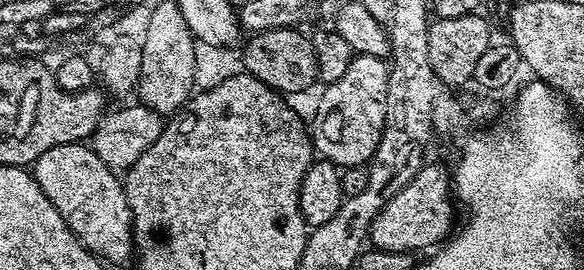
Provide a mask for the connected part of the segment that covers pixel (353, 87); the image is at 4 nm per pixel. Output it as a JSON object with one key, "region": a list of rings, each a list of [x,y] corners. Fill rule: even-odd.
{"region":[[[370,54],[354,56],[351,64],[347,64],[347,72],[339,76],[339,80],[328,83],[321,94],[321,103],[317,106],[317,114],[321,119],[315,130],[315,150],[322,159],[328,160],[338,168],[365,166],[379,148],[379,140],[385,131],[385,97],[389,83],[390,67],[386,59],[376,58]]]}

